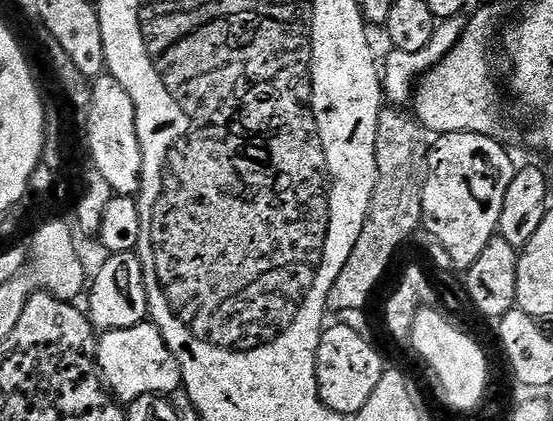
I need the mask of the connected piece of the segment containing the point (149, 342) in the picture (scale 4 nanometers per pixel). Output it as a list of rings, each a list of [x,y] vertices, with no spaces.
[[[151,322],[127,326],[127,330],[102,332],[97,337],[100,379],[122,405],[134,404],[140,396],[169,396],[182,387],[181,367],[171,354],[163,334]]]

